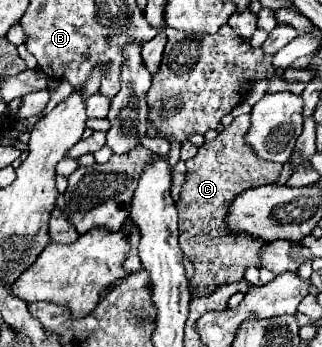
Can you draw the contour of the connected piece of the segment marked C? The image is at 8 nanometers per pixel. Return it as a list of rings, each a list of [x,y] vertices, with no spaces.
[[[239,115],[233,119],[229,127],[225,127],[217,139],[205,141],[199,147],[199,153],[191,159],[187,159],[187,175],[185,183],[177,201],[179,211],[179,245],[183,253],[193,261],[195,273],[189,279],[189,289],[195,297],[213,293],[223,283],[241,281],[245,267],[255,265],[257,261],[257,245],[261,245],[261,239],[245,237],[237,233],[225,233],[225,205],[237,197],[237,193],[243,193],[249,187],[259,187],[267,183],[275,183],[283,165],[263,161],[259,159],[243,141],[243,135],[247,133],[251,125],[249,115]]]

